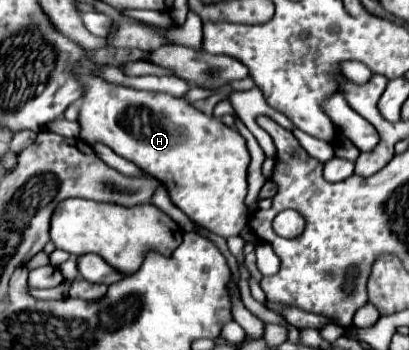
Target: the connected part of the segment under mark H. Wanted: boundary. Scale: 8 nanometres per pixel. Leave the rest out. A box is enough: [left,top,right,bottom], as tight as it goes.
[73,58,251,238]

